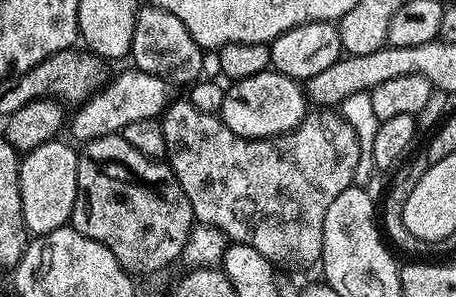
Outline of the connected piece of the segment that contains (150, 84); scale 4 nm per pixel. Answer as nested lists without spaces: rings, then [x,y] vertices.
[[[136,68],[128,69],[118,78],[117,75],[110,77],[99,93],[72,111],[73,134],[78,138],[78,143],[84,144],[99,136],[118,133],[134,120],[160,119],[170,102],[174,101],[174,83]]]

